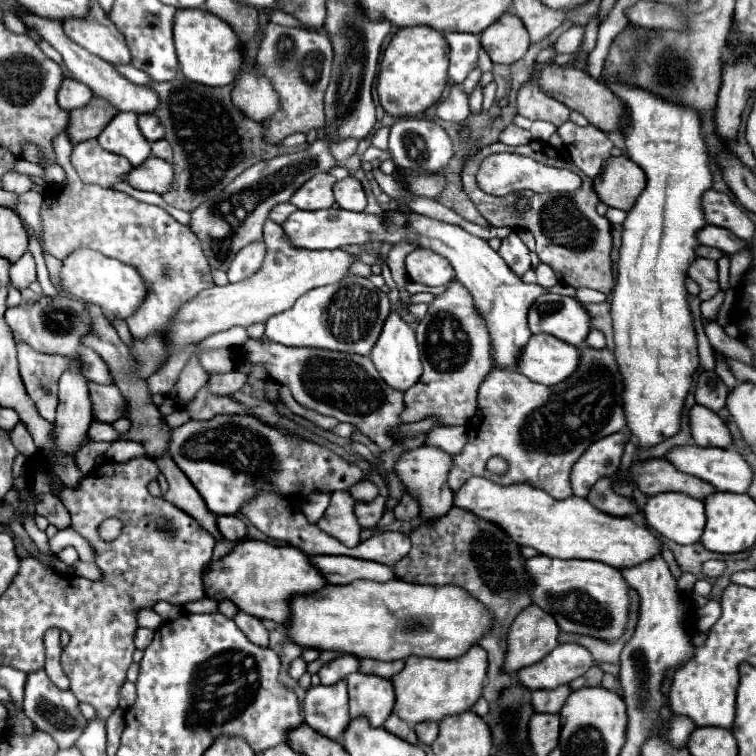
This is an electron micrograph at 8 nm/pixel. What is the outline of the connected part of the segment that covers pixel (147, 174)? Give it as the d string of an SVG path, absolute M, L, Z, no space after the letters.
M149 156L143 164L131 168L123 180L137 190L165 194L173 182L173 166L157 156Z

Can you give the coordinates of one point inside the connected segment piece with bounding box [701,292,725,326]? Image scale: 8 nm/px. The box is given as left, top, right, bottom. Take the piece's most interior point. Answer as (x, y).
(709, 309)

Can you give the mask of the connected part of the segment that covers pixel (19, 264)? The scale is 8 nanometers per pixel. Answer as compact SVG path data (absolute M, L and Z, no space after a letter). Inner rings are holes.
M25 252L25 256L21 256L21 260L17 260L11 268L11 284L17 290L27 288L31 282L35 282L35 260L31 256L31 252Z

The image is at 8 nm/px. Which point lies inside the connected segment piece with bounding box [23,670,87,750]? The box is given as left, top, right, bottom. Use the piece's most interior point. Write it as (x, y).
(54, 711)

